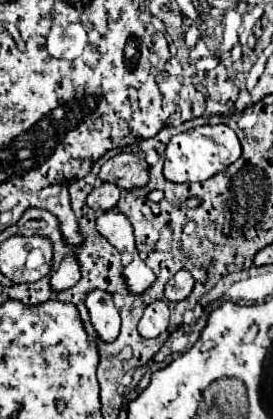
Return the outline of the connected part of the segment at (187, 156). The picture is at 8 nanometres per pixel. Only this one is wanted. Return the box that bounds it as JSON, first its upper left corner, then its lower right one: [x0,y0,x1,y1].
[164,124,242,182]

